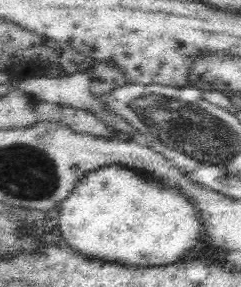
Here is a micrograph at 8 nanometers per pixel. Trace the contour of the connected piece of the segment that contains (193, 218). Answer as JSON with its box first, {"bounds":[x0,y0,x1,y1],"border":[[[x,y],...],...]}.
{"bounds":[53,165,201,267],"border":[[[111,165],[85,175],[62,201],[53,236],[79,255],[125,267],[173,265],[201,239],[199,215],[191,202],[144,173]]]}

